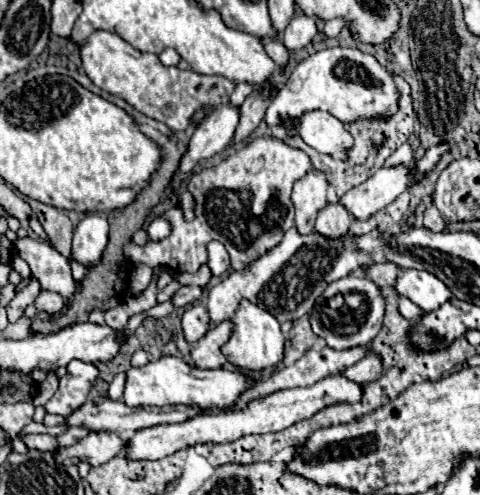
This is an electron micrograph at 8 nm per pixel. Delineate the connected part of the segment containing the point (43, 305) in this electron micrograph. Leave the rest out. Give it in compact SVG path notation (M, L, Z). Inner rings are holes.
M42 290L42 292L40 292L40 296L36 298L34 306L36 306L36 310L38 310L38 312L42 312L42 310L44 310L44 312L54 314L54 312L58 312L58 310L64 306L64 298L62 298L58 292Z

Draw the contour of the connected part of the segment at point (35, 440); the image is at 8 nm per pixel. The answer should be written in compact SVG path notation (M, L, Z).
M29 434L21 438L29 449L53 451L58 448L56 436L49 434Z

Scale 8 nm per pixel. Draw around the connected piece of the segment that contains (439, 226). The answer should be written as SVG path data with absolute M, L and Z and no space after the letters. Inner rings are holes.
M432 206L427 207L424 212L423 226L430 228L430 230L438 230L438 232L442 232L442 230L448 226L448 223L446 220L442 220L440 212L438 212L438 210Z

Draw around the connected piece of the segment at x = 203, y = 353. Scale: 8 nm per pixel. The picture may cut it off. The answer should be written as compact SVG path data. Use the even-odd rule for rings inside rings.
M220 322L216 328L212 328L202 340L196 342L196 346L190 352L190 364L196 368L222 368L226 364L226 356L220 352L220 346L228 340L232 332L230 322Z

